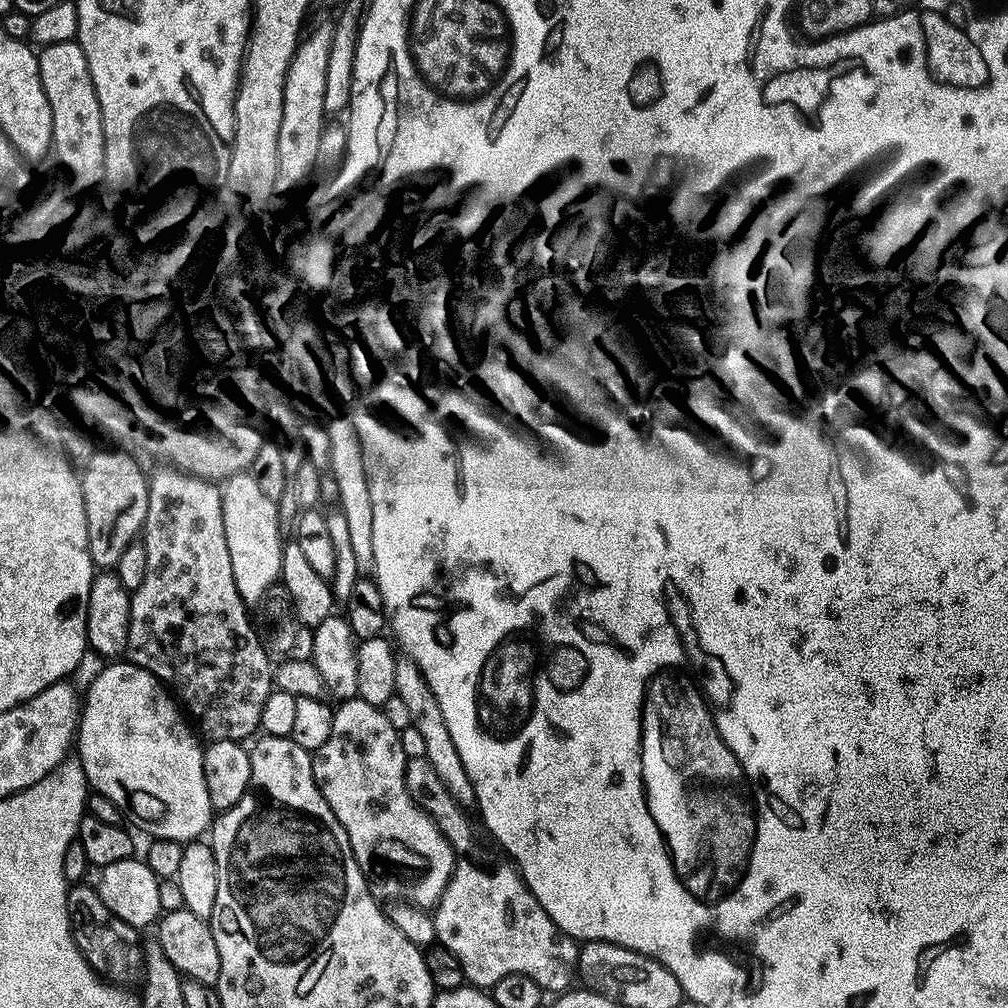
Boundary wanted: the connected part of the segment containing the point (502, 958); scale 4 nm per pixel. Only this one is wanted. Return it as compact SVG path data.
M457 859L452 877L448 879L448 885L434 909L436 917L432 924L436 927L436 936L444 943L445 950L460 963L465 976L463 979L469 985L490 990L494 982L498 982L498 978L506 978L506 974L526 974L526 978L534 978L545 993L563 993L573 987L578 976L580 949L577 941L557 929L556 923L546 914L546 910L542 910L519 871L511 863L503 863L487 872L472 860Z

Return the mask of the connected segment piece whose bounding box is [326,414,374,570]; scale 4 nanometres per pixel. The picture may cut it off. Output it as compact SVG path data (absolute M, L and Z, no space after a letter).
M340 414L332 421L327 421L330 436L331 473L338 482L340 505L344 508L347 525L350 530L351 549L357 559L360 570L371 569L374 558L374 514L370 514L370 490L366 486L366 470L362 466L362 450L360 439L347 415Z

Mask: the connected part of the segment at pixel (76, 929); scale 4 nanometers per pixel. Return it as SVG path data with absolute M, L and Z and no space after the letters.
M76 882L69 887L66 898L68 924L72 928L72 941L84 956L92 971L116 986L128 986L141 979L142 947L136 942L137 929L122 922L102 902L99 891L88 882Z

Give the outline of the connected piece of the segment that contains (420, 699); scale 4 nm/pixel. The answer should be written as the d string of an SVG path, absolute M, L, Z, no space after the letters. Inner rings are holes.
M400 654L396 657L394 690L396 696L402 698L404 704L410 709L410 722L414 726L414 730L422 733L422 739L426 745L424 756L430 762L430 766L434 766L438 778L442 779L451 796L461 804L461 807L471 807L476 800L473 783L466 774L466 766L462 766L462 757L458 755L458 746L454 746L454 738L450 738L446 718L442 718L442 706L438 706L438 698L434 694L434 690L430 690L430 682L426 682L422 670L407 654Z

